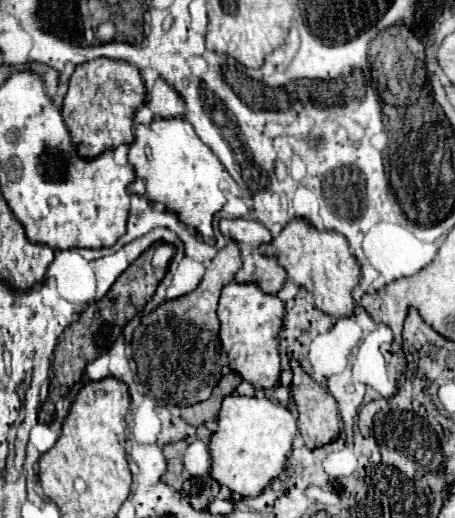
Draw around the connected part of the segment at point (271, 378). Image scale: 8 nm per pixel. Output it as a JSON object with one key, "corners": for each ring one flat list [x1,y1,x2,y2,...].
{"corners":[[230,283,222,289,218,303,220,341,230,357,230,367,256,389,270,389,278,383,280,357,278,357,278,331,282,327,284,303,276,295,264,293,256,283]]}

